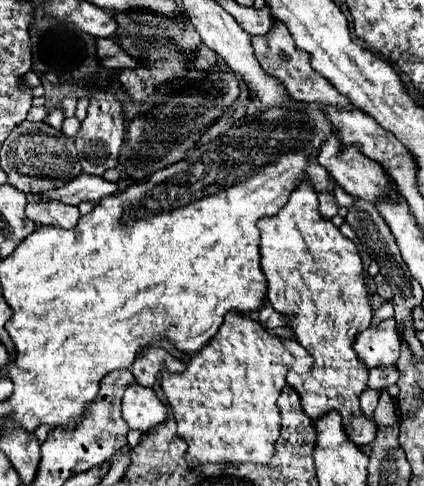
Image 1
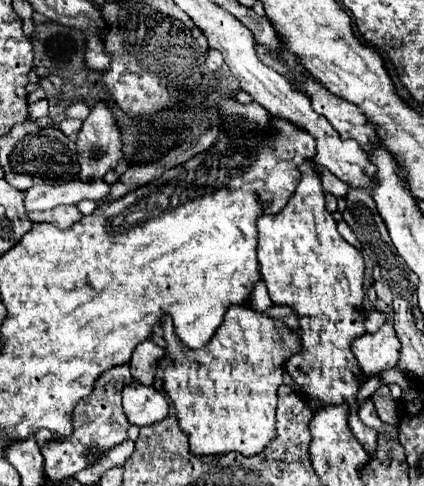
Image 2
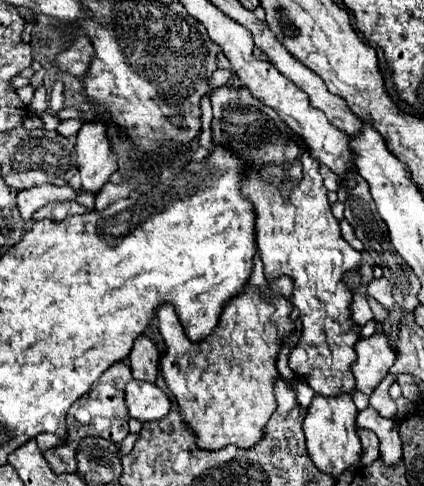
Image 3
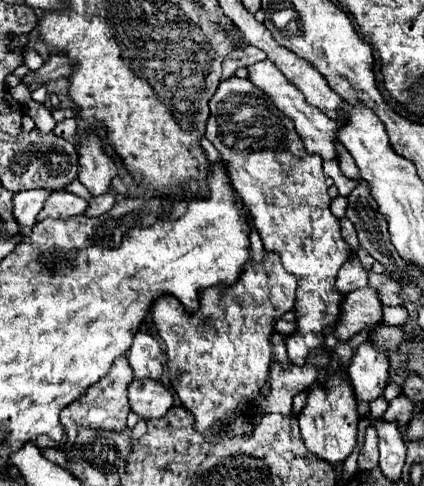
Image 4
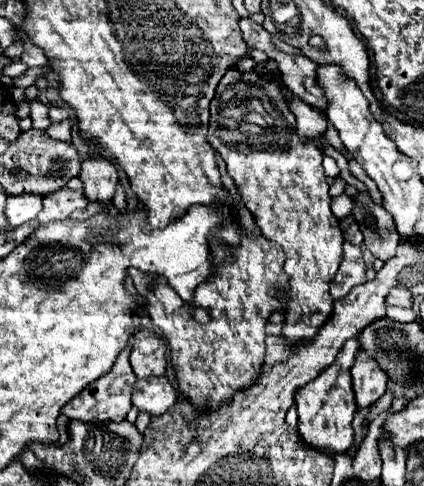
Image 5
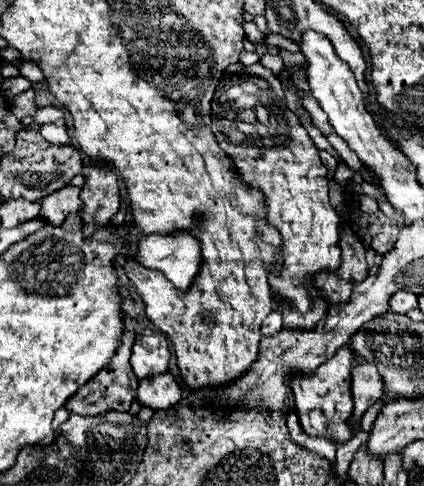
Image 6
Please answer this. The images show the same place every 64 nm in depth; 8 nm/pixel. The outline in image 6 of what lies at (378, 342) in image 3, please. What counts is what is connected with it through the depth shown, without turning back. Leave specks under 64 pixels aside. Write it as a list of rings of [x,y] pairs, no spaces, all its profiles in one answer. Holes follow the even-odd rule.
[[[356,360],[356,366],[352,368],[352,398],[354,398],[354,410],[348,418],[348,424],[354,426],[362,414],[370,408],[370,404],[382,400],[384,388],[382,378],[374,364],[368,364],[364,360]]]

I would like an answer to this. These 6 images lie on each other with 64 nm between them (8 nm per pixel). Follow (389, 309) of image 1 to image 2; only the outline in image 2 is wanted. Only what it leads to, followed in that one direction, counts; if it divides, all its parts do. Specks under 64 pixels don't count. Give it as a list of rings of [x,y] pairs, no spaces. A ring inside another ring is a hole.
[[[370,312],[366,316],[366,322],[364,324],[366,324],[366,332],[372,334],[372,332],[376,332],[384,324],[384,314],[382,312]]]

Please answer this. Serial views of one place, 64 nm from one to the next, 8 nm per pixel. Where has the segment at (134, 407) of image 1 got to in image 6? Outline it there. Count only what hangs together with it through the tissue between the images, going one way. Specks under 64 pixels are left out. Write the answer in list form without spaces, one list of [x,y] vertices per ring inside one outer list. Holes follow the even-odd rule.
[[[162,372],[160,376],[148,376],[140,380],[136,398],[140,400],[140,404],[154,410],[168,410],[180,402],[182,388],[170,372]]]

